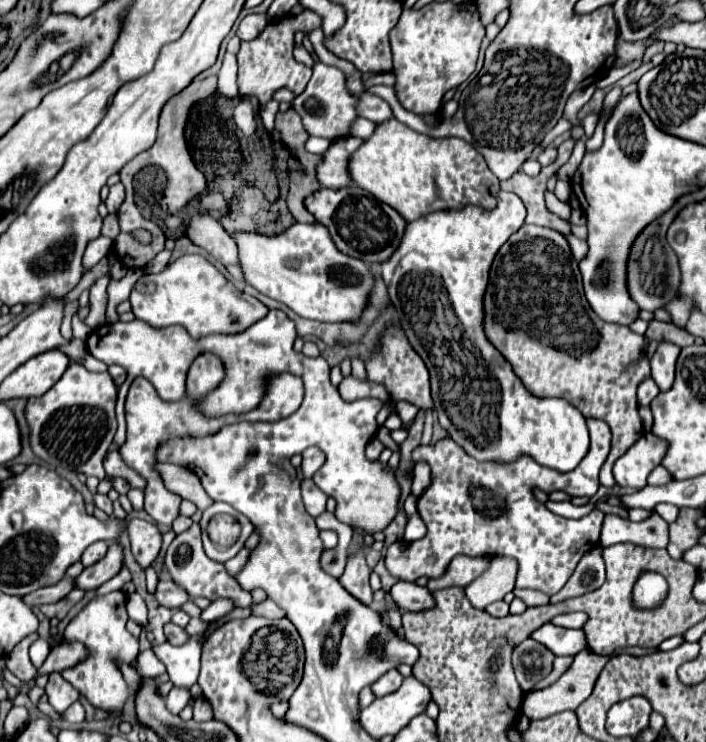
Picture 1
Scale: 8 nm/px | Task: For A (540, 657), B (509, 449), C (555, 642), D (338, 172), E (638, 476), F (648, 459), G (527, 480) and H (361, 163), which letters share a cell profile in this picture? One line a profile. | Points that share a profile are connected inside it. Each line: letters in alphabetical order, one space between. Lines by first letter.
A
B
C
D
E F
G
H

